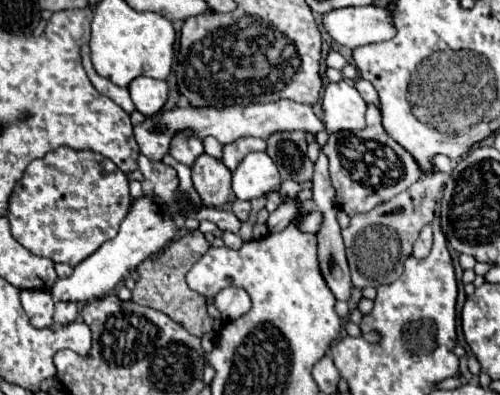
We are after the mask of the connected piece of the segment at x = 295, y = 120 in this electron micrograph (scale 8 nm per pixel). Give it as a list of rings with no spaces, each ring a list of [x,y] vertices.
[[[277,99],[271,103],[249,103],[249,105],[227,105],[223,109],[217,107],[193,107],[193,105],[183,105],[175,107],[171,111],[163,111],[159,121],[153,117],[147,117],[141,125],[135,127],[135,139],[139,143],[139,149],[149,161],[161,161],[171,147],[171,139],[177,133],[191,131],[193,137],[203,141],[205,137],[215,137],[221,145],[235,143],[241,137],[259,137],[267,139],[273,133],[279,131],[309,131],[309,133],[319,133],[325,127],[323,121],[313,113],[311,105],[303,105],[291,99]]]

